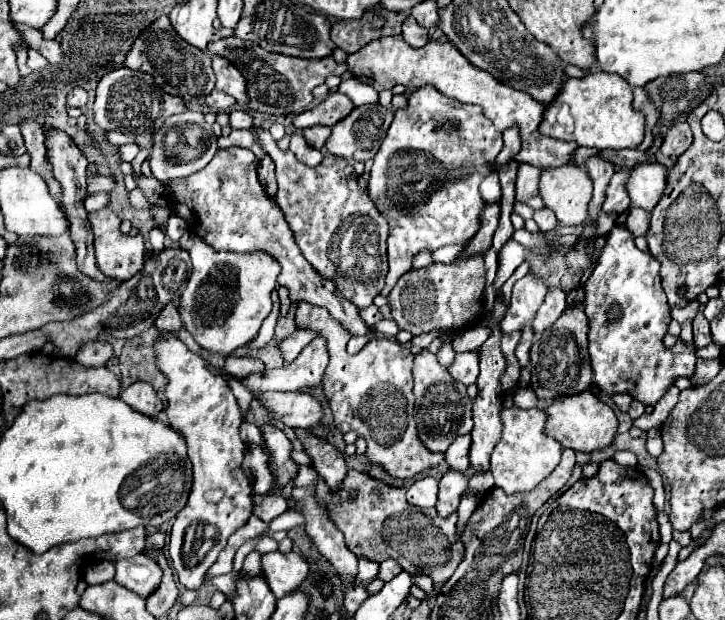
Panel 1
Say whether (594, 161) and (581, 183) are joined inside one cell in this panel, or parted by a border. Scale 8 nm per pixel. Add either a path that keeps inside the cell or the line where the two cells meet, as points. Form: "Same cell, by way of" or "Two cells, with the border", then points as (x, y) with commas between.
Two cells, with the border (584, 165), (586, 165), (587, 172), (589, 173), (589, 176), (591, 177), (594, 186), (592, 198), (589, 202), (588, 207), (589, 219)

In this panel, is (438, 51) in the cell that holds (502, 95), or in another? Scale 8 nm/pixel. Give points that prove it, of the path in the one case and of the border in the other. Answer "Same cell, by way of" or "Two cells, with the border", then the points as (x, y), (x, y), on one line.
Same cell, by way of (464, 79), (441, 65)

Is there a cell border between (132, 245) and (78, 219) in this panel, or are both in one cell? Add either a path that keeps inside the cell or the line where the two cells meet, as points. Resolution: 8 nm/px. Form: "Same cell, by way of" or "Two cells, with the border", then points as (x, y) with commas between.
Two cells, with the border (88, 213), (88, 219), (94, 236), (94, 251), (96, 254), (97, 268), (106, 276), (107, 281)

